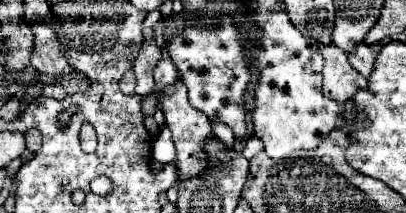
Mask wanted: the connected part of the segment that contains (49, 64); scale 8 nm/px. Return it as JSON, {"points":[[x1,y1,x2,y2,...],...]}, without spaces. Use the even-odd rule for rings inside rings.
{"points":[[41,22,31,24,33,34,35,34,35,50,31,58,31,66,43,74,69,74,73,68,67,64,65,54,59,48,59,40,55,32]]}

